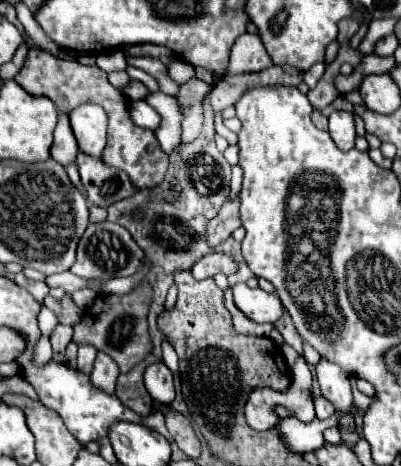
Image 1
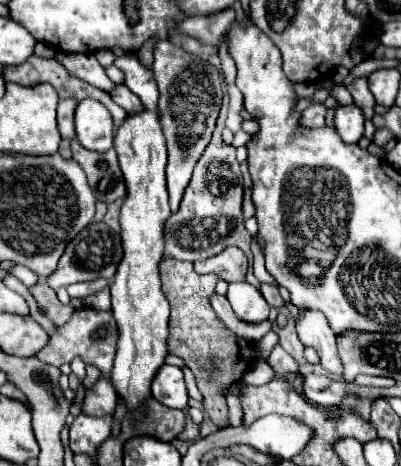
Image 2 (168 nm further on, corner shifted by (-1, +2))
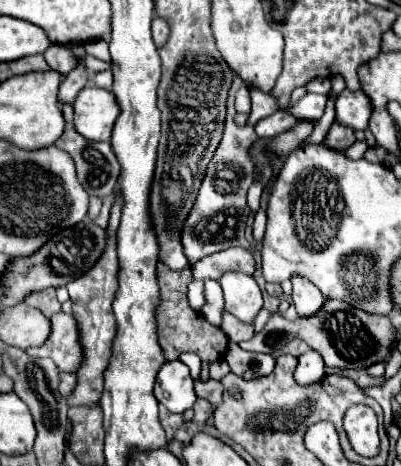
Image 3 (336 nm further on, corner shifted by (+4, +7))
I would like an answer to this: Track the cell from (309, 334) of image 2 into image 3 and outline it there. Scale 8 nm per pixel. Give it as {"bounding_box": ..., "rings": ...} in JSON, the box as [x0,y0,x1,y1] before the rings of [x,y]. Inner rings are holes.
{"bounding_box":[290,276,324,316],"rings":[[[292,276],[290,282],[292,282],[292,300],[298,314],[300,316],[316,314],[324,304],[322,292],[314,284],[310,284],[310,280],[306,280],[304,276]]]}

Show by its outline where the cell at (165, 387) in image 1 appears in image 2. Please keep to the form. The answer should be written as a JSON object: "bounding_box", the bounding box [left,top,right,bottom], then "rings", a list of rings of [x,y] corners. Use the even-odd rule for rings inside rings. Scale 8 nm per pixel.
{"bounding_box":[151,365,189,409],"rings":[[[163,365],[163,369],[159,369],[159,373],[153,377],[151,393],[159,403],[171,409],[185,409],[189,401],[183,373],[173,365]]]}

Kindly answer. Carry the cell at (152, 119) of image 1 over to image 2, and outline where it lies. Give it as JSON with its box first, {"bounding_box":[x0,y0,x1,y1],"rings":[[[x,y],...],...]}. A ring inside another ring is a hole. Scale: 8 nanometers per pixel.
{"bounding_box":[111,85,143,115],"rings":[[[119,85],[117,91],[111,91],[111,97],[117,105],[121,105],[129,115],[135,115],[135,113],[141,113],[143,111],[143,103],[139,103],[139,99],[125,87],[125,85]]]}

